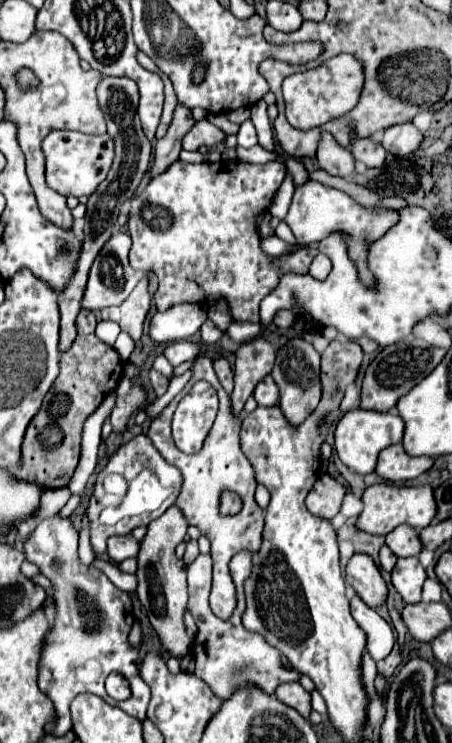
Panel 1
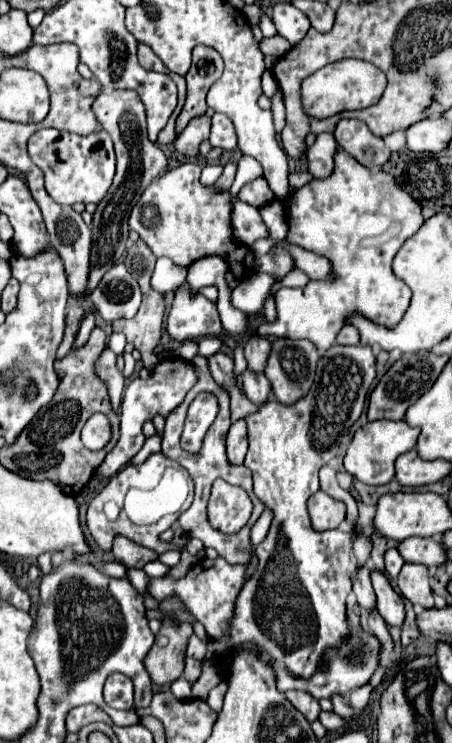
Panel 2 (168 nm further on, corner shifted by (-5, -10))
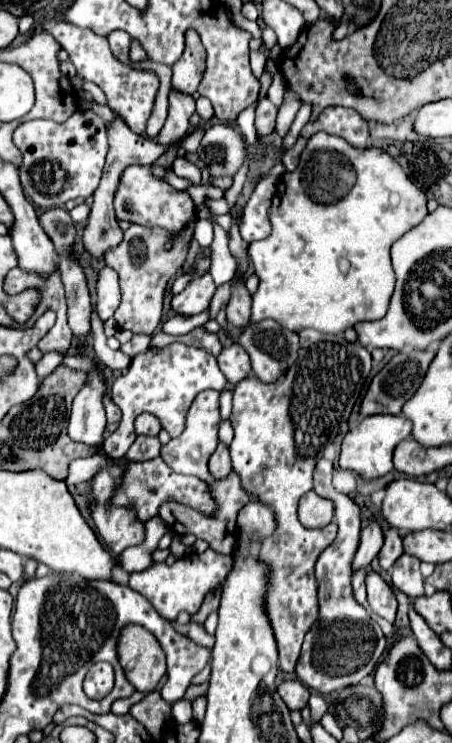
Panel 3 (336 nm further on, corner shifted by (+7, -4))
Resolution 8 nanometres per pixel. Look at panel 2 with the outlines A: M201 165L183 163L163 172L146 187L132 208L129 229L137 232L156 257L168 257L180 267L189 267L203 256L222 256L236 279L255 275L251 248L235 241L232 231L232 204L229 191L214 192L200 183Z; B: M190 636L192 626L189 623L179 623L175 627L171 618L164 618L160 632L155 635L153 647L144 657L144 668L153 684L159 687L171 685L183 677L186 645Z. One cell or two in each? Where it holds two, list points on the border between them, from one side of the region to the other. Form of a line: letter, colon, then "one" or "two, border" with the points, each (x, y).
A: one
B: one

